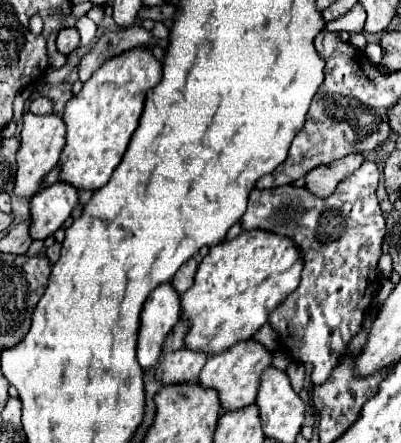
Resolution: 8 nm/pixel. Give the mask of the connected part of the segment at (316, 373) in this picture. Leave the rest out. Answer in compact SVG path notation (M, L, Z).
M365 160L359 170L347 176L337 190L323 202L323 198L313 196L307 188L297 186L279 186L271 190L253 188L249 194L247 212L241 216L243 230L265 230L279 236L285 236L295 242L303 258L301 284L291 292L269 316L269 324L279 334L281 342L287 346L291 356L297 362L313 364L311 380L313 384L327 382L331 370L337 366L343 356L349 340L361 330L363 314L373 300L377 288L377 262L381 258L381 244L385 236L385 218L379 208L375 190L379 182L379 170L373 160Z

